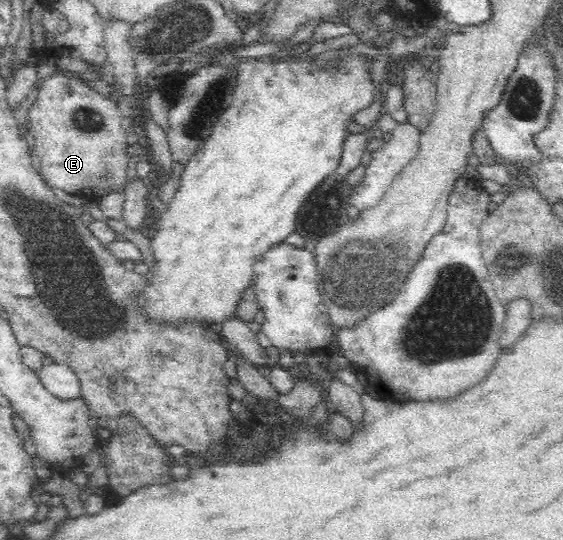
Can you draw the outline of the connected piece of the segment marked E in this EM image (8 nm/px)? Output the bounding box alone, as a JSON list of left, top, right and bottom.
[28,69,128,199]

